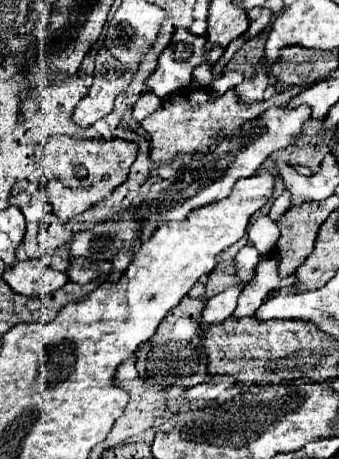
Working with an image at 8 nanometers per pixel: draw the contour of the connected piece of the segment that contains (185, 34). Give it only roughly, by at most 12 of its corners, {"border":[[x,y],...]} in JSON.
{"border":[[177,28],[145,82],[165,98],[191,84],[205,60],[215,64],[223,48],[205,50],[205,36]]}

